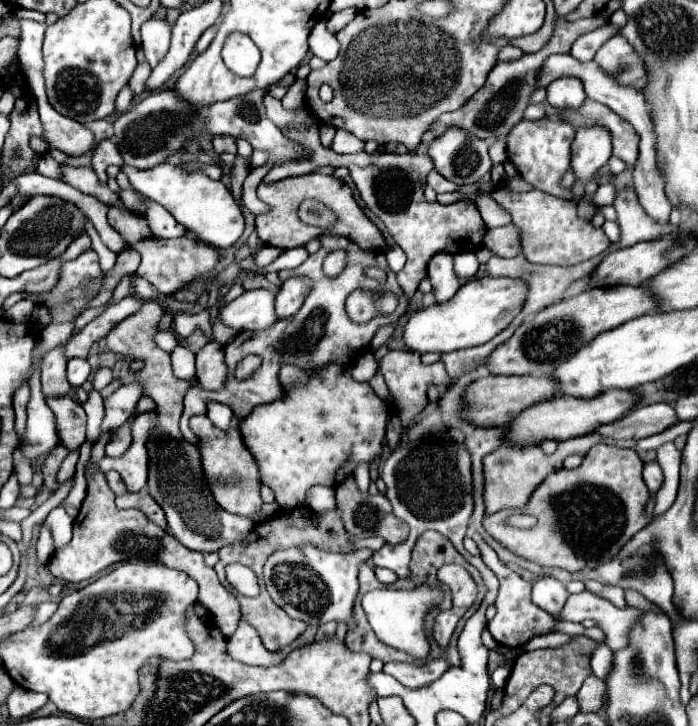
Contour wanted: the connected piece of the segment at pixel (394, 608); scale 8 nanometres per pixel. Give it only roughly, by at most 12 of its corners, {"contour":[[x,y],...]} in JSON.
{"contour":[[386,587],[362,607],[376,637],[414,659],[430,653],[424,618],[440,589]]}

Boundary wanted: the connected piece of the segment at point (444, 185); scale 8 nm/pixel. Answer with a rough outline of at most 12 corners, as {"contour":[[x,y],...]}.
{"contour":[[438,171],[428,175],[428,185],[436,193],[458,191],[458,185],[446,181]]}

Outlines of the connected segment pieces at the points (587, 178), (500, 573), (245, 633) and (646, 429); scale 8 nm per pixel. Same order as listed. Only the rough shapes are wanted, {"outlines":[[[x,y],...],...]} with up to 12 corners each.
{"outlines":[[[580,127],[572,143],[572,163],[586,193],[594,175],[612,155],[604,127]],[[478,535],[484,563],[500,579],[492,637],[520,649],[556,619],[532,603],[532,583],[508,569]],[[242,619],[226,639],[240,663],[276,665],[286,653],[266,651],[256,629]],[[668,403],[636,407],[598,427],[612,439],[662,433],[678,417]]]}

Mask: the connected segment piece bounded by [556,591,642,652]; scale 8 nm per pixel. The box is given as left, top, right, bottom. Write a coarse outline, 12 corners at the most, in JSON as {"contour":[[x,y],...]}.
{"contour":[[590,591],[568,597],[556,619],[598,621],[614,652],[626,647],[642,611],[618,609]]}

